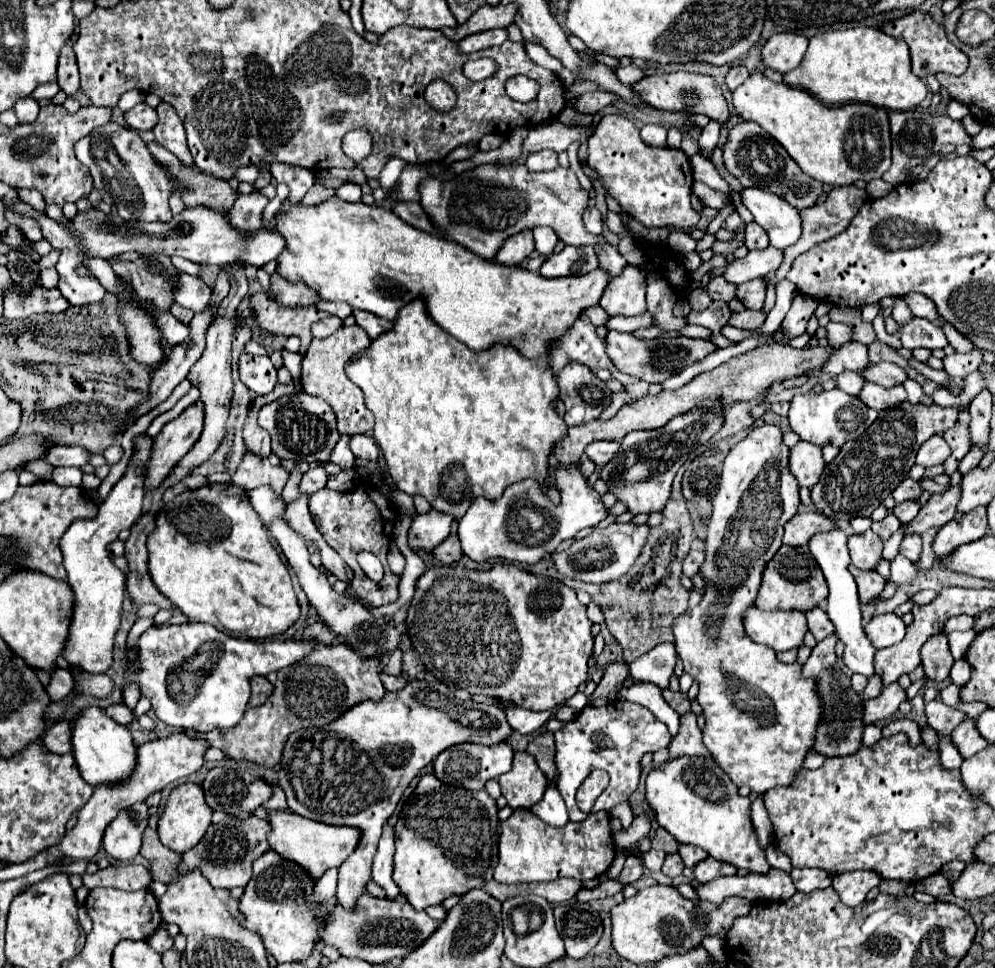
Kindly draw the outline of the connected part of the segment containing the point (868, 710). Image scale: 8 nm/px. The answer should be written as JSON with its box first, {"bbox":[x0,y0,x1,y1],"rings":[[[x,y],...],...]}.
{"bbox":[862,682,906,726],"rings":[[[896,682],[886,686],[884,692],[880,692],[880,696],[864,700],[864,714],[862,714],[864,726],[874,724],[876,720],[890,718],[904,700],[906,700],[906,692]]]}

